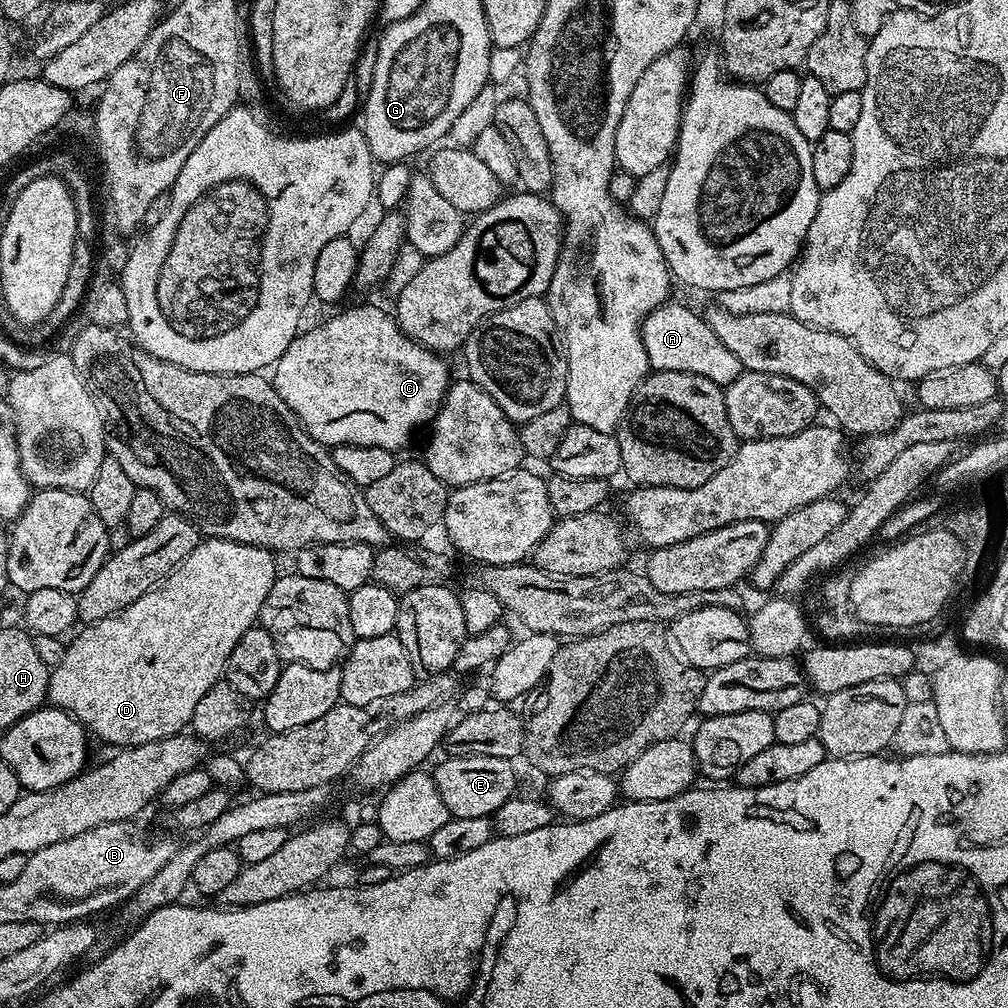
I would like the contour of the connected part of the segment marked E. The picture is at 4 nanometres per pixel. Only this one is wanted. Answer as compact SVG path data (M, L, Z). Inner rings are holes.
M448 756L437 768L431 769L438 794L446 802L449 817L491 817L517 791L516 768L512 760L489 756Z

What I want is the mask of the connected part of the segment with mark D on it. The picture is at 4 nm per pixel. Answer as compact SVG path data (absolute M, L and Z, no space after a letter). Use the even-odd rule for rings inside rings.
M201 539L200 545L161 584L156 585L146 594L142 594L142 598L138 598L138 602L126 606L121 612L110 618L102 618L93 624L84 624L67 641L62 662L58 662L51 669L48 677L47 703L51 707L62 709L63 712L69 712L75 720L84 725L95 739L97 736L98 739L105 740L108 744L116 743L117 749L137 748L146 742L158 742L162 738L181 735L191 725L194 709L198 706L199 700L206 695L206 690L210 690L210 686L221 683L224 667L230 658L230 652L234 650L234 646L238 646L238 638L242 638L242 634L246 634L246 630L253 628L259 621L262 602L266 602L266 594L270 594L274 582L278 579L275 559L277 560L277 557L266 548L239 544L233 540Z

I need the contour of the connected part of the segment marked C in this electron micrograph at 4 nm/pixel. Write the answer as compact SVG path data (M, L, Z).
M364 304L361 308L350 308L338 316L332 316L329 320L321 322L317 328L301 331L290 342L290 346L282 354L282 358L274 365L274 383L282 402L290 406L290 410L298 417L304 429L314 437L319 444L325 446L335 446L337 444L353 444L354 446L382 446L386 450L395 453L399 448L404 448L412 440L416 428L431 425L435 420L438 410L444 405L444 397L448 395L450 379L448 380L448 364L443 355L438 352L431 352L418 340L412 340L400 329L396 323L395 315L391 311L383 312L380 308L375 308L372 304Z

